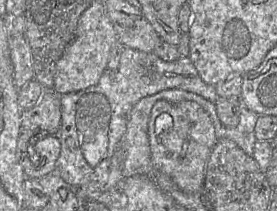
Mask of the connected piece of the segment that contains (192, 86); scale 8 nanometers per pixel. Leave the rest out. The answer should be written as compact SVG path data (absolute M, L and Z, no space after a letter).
M125 46L116 70L105 69L97 84L81 91L60 95L61 125L57 132L60 154L55 172L74 189L104 190L111 158L124 138L133 106L143 97L166 89L181 89L215 103L216 88L205 83L188 57L173 62L160 59L154 52Z

